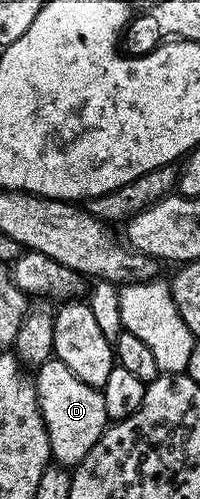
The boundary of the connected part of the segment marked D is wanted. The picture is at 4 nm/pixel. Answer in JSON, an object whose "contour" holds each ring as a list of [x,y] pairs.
{"contour":[[[45,360],[37,368],[40,369],[34,372],[36,405],[40,408],[48,431],[51,459],[60,466],[78,465],[82,458],[86,458],[86,454],[90,454],[90,450],[110,423],[105,412],[103,391],[86,386],[86,382],[74,378],[70,366],[66,366],[66,362],[61,360]]]}

